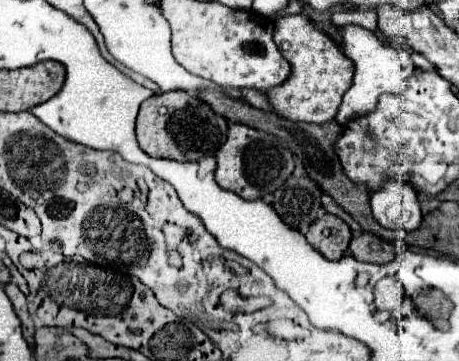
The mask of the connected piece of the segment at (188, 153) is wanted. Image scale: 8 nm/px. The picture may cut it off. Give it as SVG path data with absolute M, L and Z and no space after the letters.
M172 90L156 94L140 104L136 120L136 138L140 148L154 158L172 158L178 162L200 160L202 156L214 156L226 140L226 118L216 114L196 94L184 90Z

